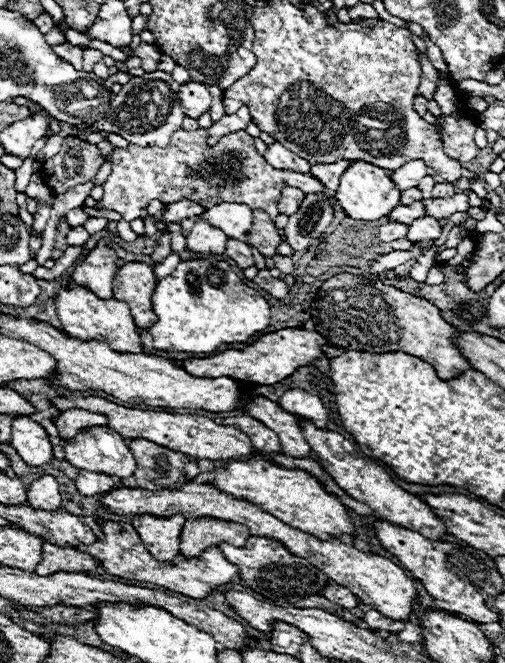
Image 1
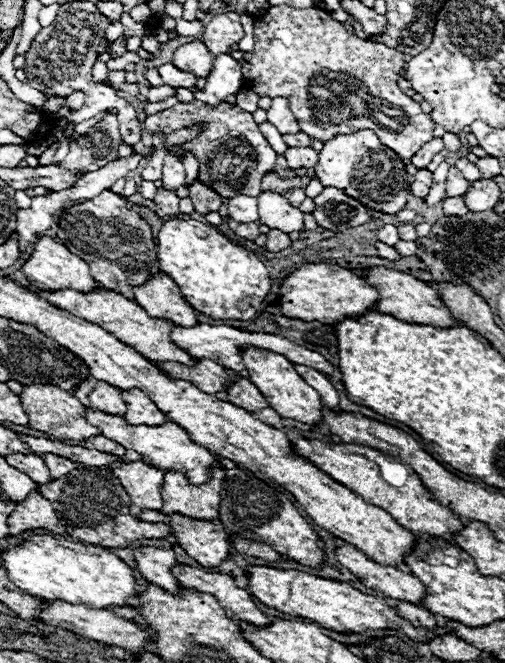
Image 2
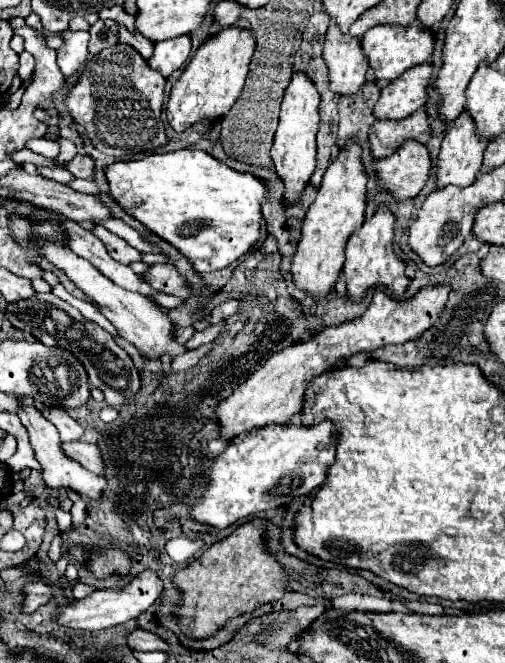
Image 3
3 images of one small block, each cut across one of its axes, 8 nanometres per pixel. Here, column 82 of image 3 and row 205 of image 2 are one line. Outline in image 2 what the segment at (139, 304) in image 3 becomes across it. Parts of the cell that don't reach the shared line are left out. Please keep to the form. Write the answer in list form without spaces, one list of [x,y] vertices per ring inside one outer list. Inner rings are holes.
[[[278,192],[260,194],[260,224],[276,228],[282,232],[304,230],[304,212],[290,206],[290,202]]]

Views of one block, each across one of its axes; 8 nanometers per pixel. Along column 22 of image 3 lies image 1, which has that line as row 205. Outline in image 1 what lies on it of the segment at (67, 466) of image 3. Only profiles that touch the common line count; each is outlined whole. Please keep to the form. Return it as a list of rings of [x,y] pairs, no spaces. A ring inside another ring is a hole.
[[[422,200],[410,204],[410,206],[404,206],[404,204],[398,204],[390,214],[388,214],[388,220],[390,222],[402,222],[402,224],[412,224],[412,220],[418,220],[418,218],[424,218],[426,216],[426,206]]]

